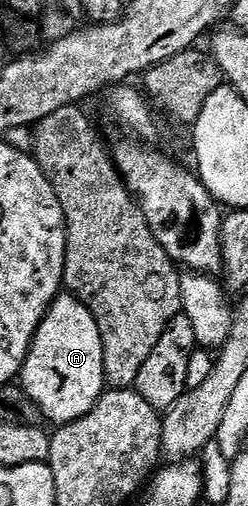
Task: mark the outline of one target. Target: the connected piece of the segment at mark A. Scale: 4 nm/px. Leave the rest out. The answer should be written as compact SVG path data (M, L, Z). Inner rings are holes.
M62 292L49 305L44 320L35 332L29 355L25 357L25 362L21 366L19 385L39 407L42 419L49 421L50 418L53 424L74 422L87 416L87 412L91 412L93 405L105 393L107 387L103 372L103 340L99 324L95 324L95 316L91 316L89 309L72 294Z

